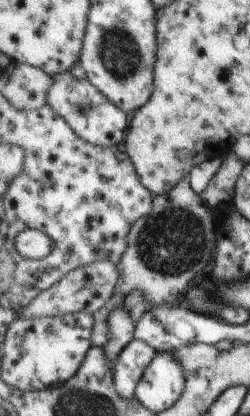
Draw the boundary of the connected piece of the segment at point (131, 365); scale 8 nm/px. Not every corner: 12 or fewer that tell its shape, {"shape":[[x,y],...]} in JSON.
{"shape":[[138,339],[124,350],[115,371],[124,398],[138,385],[158,353]]}

